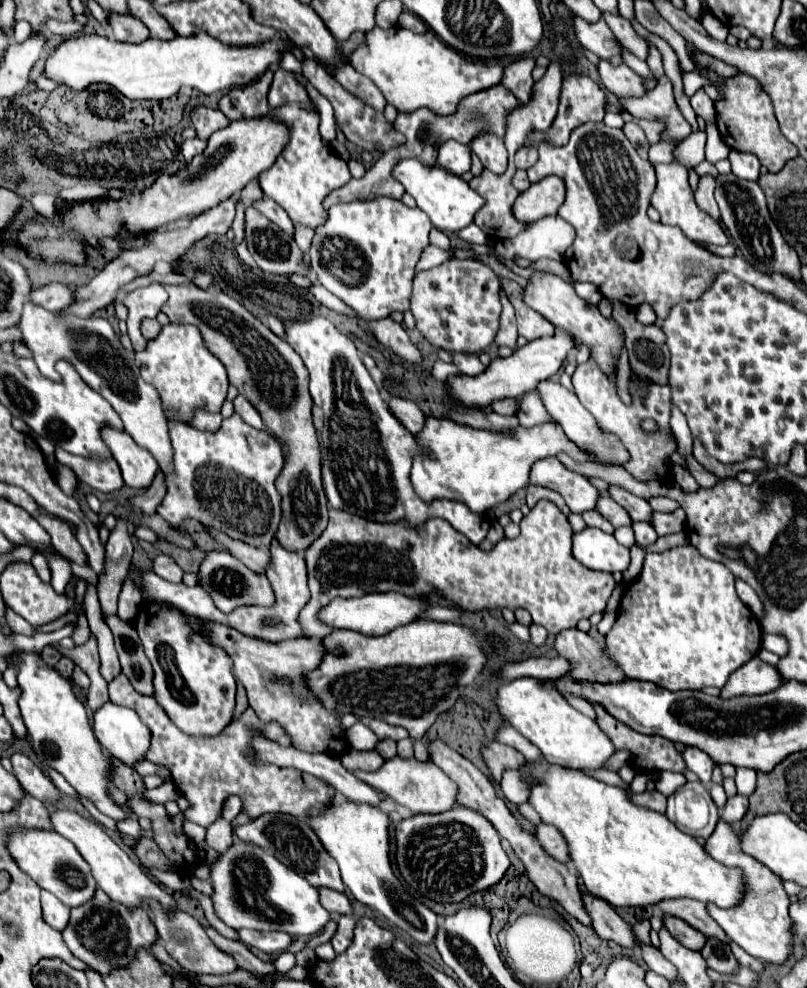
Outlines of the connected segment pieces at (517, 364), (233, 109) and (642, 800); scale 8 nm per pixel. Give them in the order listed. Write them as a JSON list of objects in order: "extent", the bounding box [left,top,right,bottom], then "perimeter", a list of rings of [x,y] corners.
[{"extent":[447,329,577,407],"perimeter":[[[555,329],[555,335],[529,341],[525,347],[517,349],[507,359],[503,359],[503,357],[493,359],[491,365],[477,377],[465,377],[465,375],[449,377],[447,379],[449,381],[449,395],[453,399],[461,401],[465,407],[473,407],[473,405],[483,407],[483,405],[491,405],[491,401],[505,399],[505,397],[517,399],[517,397],[521,397],[521,395],[525,395],[529,391],[535,391],[539,381],[553,377],[575,345],[577,345],[575,337],[571,337],[567,331]]]},{"extent":[217,71,273,121],"perimeter":[[[267,71],[251,85],[231,89],[229,93],[225,93],[219,99],[219,103],[217,103],[219,111],[225,117],[229,117],[231,121],[243,119],[243,117],[261,117],[261,115],[269,113],[267,89],[271,85],[271,79],[273,79],[273,71]]]},{"extent":[631,791,667,813],"perimeter":[[[645,791],[645,793],[631,793],[631,799],[635,801],[635,805],[643,805],[651,811],[659,811],[665,813],[665,805],[667,805],[667,797],[661,795],[659,791]]]}]

